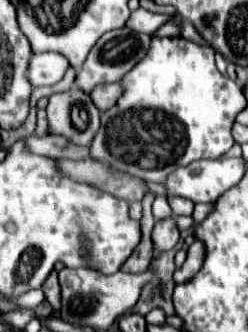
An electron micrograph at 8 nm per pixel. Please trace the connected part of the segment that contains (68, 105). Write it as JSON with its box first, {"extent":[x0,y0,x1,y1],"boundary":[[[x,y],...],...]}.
{"extent":[48,88,100,146],"boundary":[[[78,88],[52,94],[48,102],[48,134],[64,136],[70,144],[90,146],[100,128],[100,112]]]}

